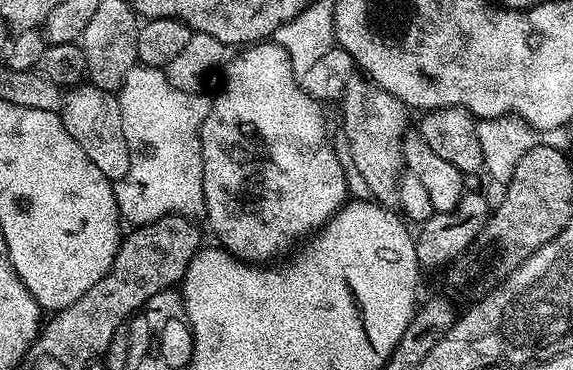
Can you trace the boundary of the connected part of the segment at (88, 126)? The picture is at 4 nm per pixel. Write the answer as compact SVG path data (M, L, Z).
M82 82L65 92L65 104L59 115L63 126L67 126L67 134L71 134L75 142L79 142L83 154L87 154L87 158L91 158L91 162L95 162L95 166L103 170L108 180L116 182L123 178L123 174L127 174L127 138L123 138L123 114L114 93L104 92L102 88Z

